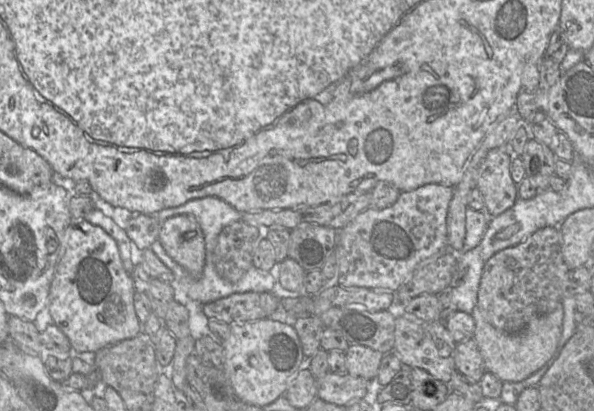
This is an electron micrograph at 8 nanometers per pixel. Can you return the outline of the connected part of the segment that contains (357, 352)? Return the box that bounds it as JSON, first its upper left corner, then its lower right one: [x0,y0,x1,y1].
[345,345,384,381]

